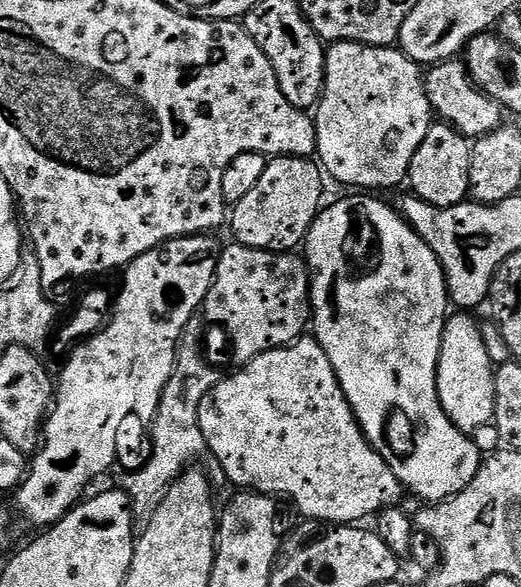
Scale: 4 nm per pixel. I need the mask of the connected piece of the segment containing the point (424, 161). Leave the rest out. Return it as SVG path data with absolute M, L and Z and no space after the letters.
M432 123L429 134L425 134L425 142L417 146L417 154L413 154L413 162L407 171L410 191L438 208L464 203L471 191L471 145L472 141L460 134L453 125Z

